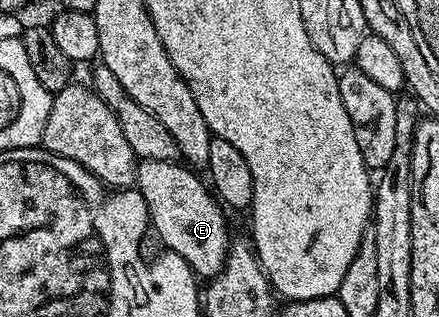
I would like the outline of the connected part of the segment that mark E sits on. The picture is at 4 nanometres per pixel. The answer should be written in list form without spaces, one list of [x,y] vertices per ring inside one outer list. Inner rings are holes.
[[[143,160],[136,167],[135,189],[140,191],[142,200],[146,200],[148,221],[154,234],[156,230],[157,236],[168,245],[165,247],[171,253],[182,256],[182,260],[186,260],[186,264],[190,264],[192,271],[201,279],[210,280],[223,268],[228,255],[230,237],[228,238],[227,216],[229,217],[229,215],[215,193],[206,185],[205,179],[203,177],[200,179],[196,174],[199,173],[195,169],[189,168],[179,161]]]

